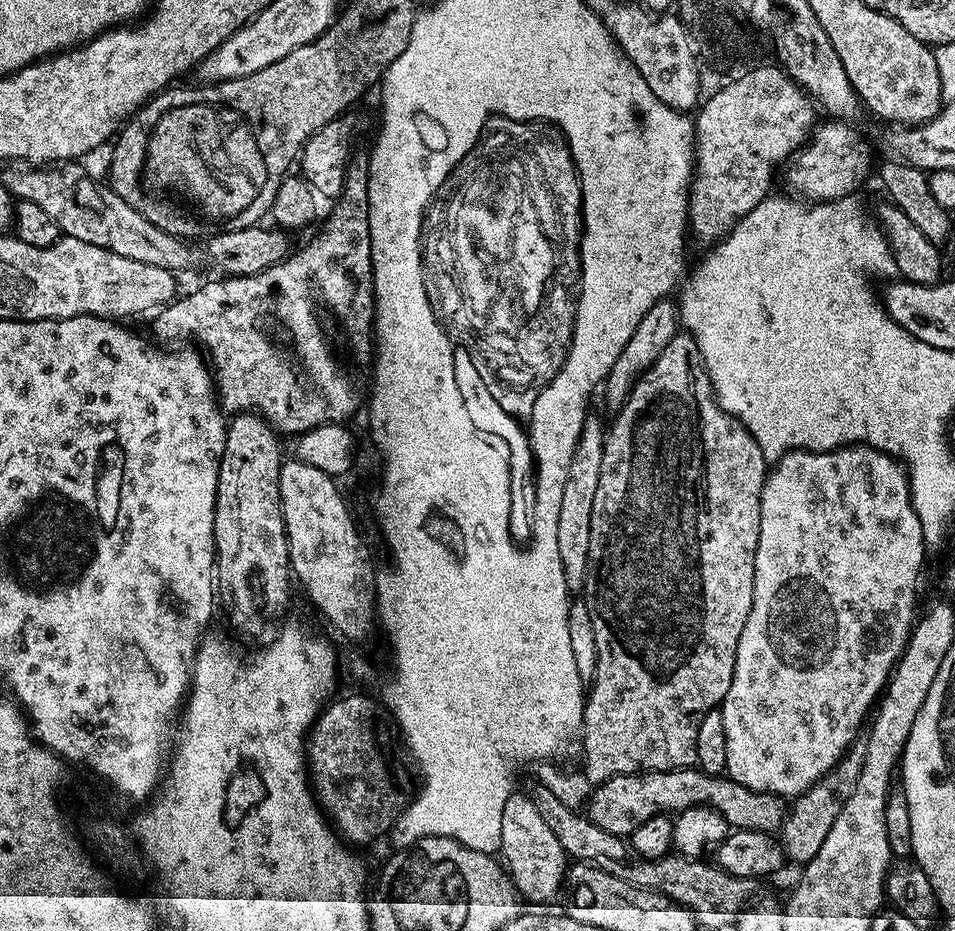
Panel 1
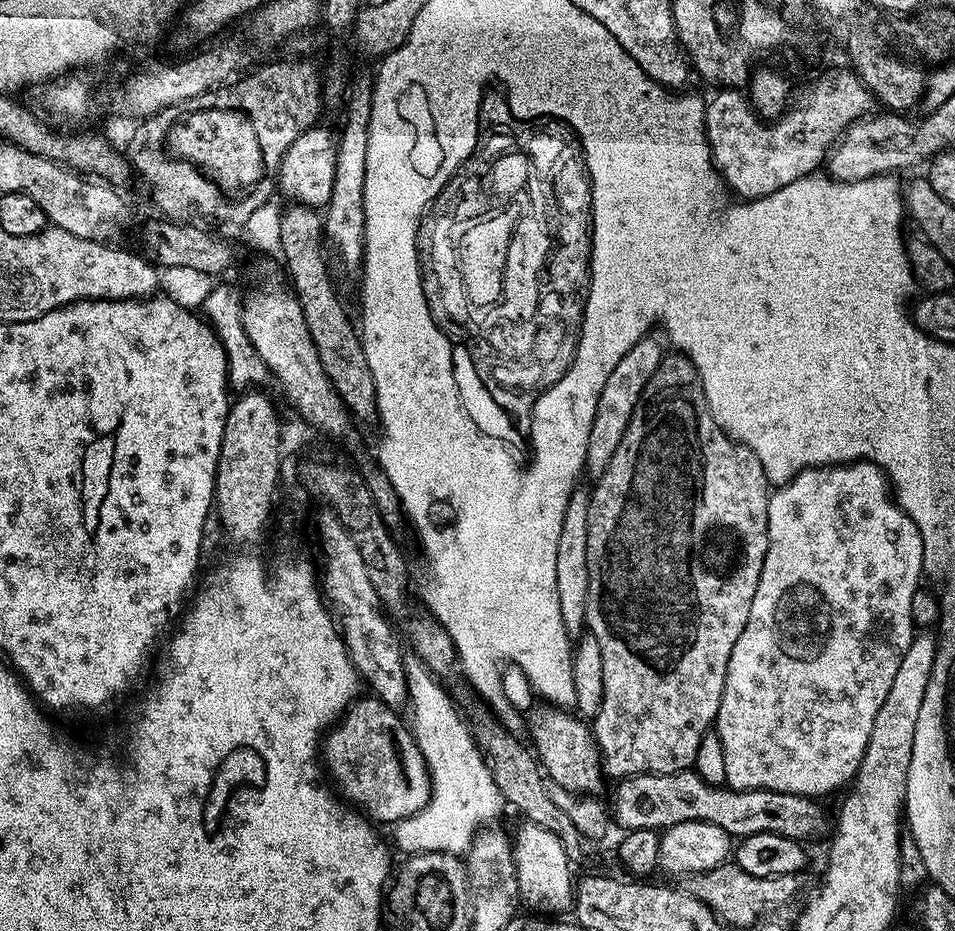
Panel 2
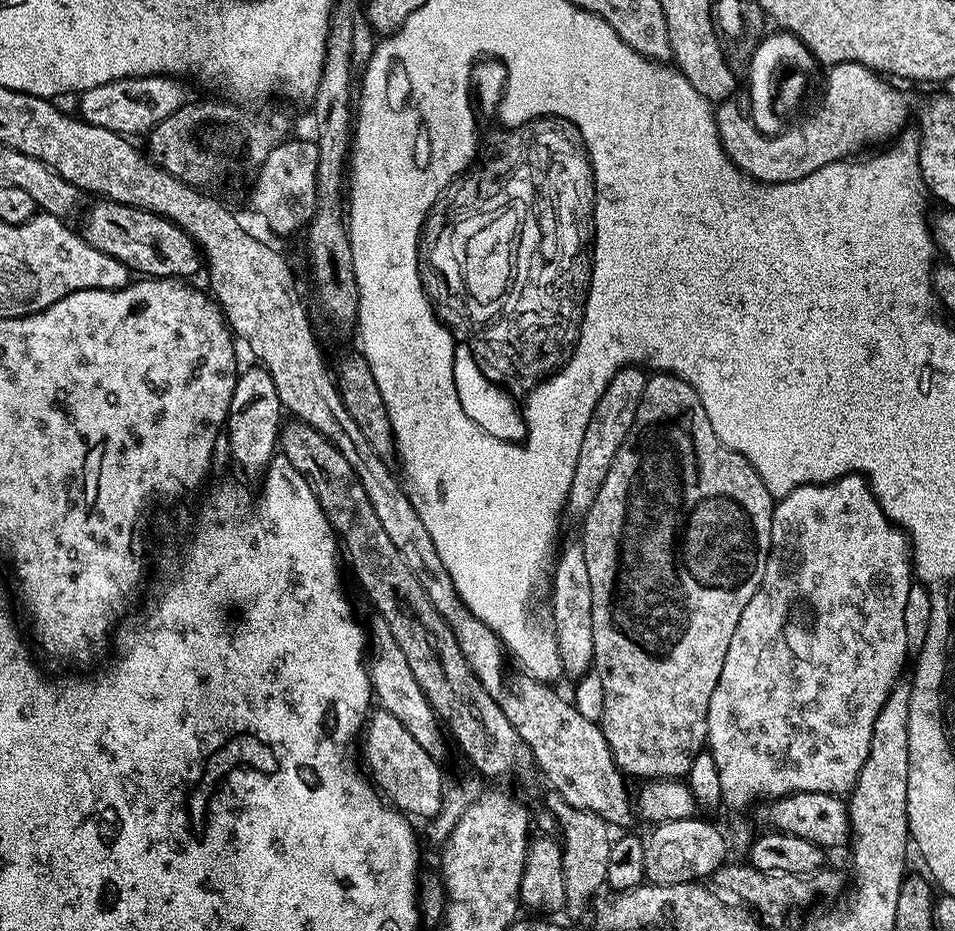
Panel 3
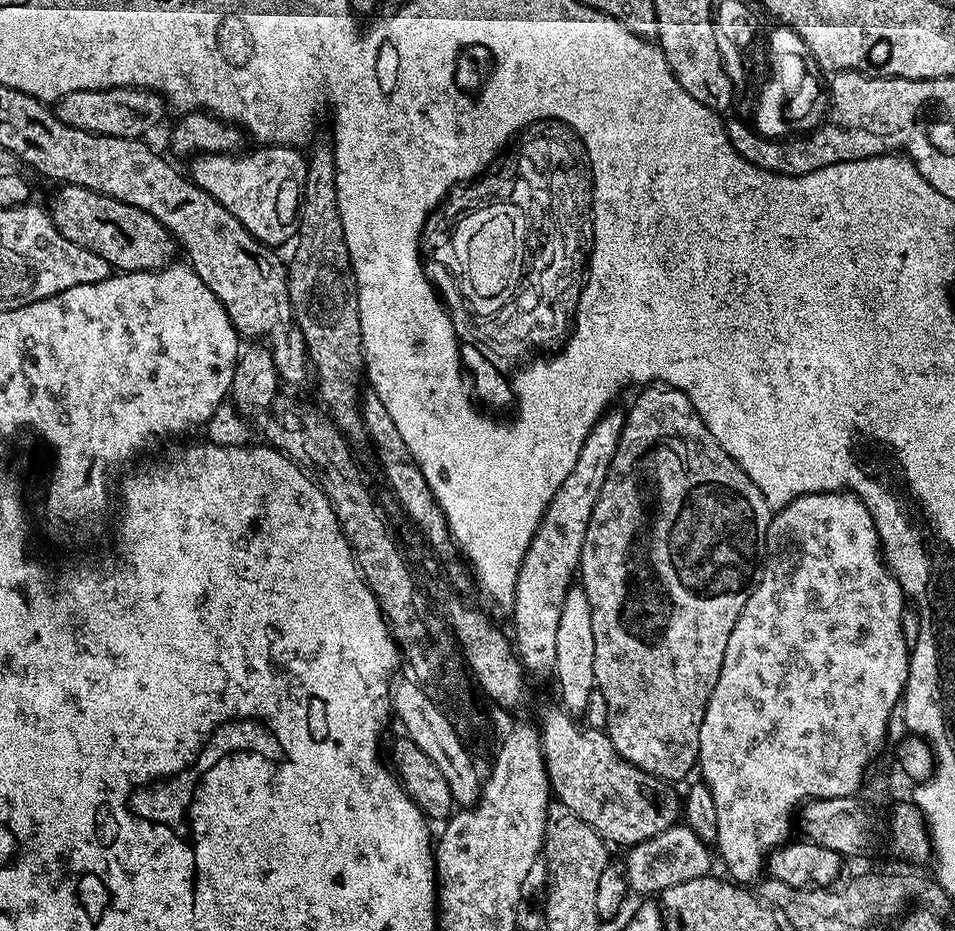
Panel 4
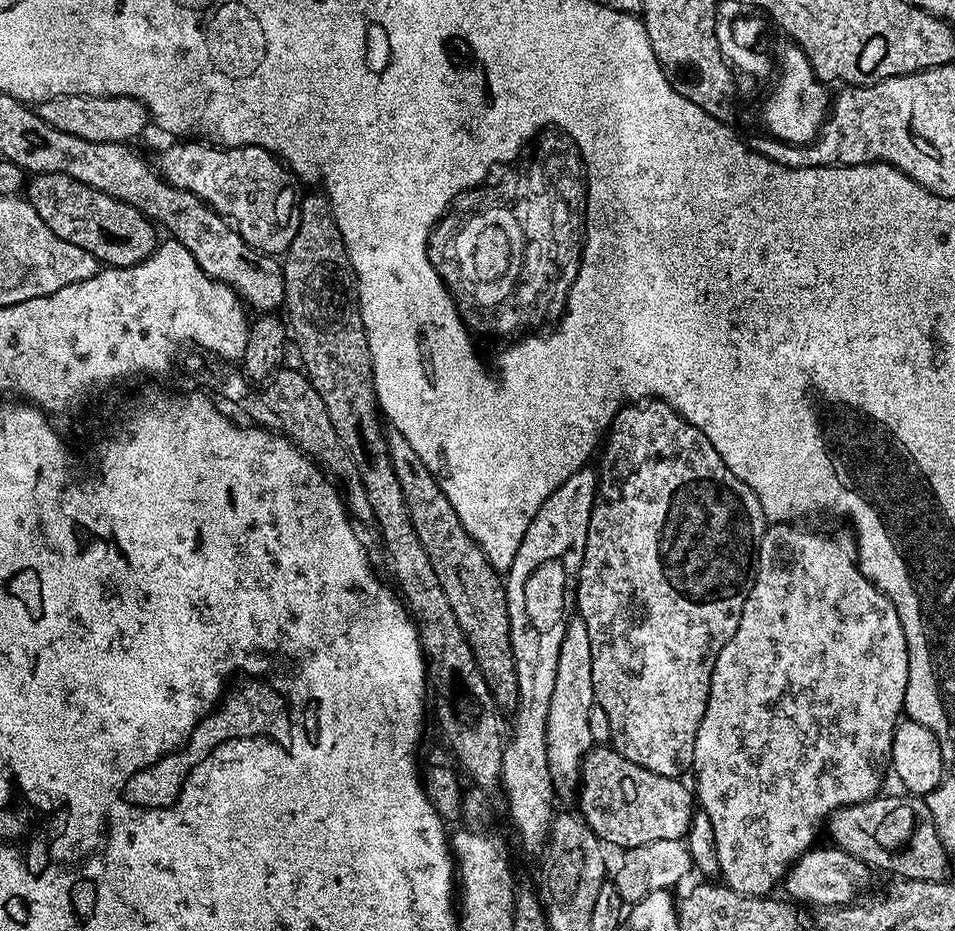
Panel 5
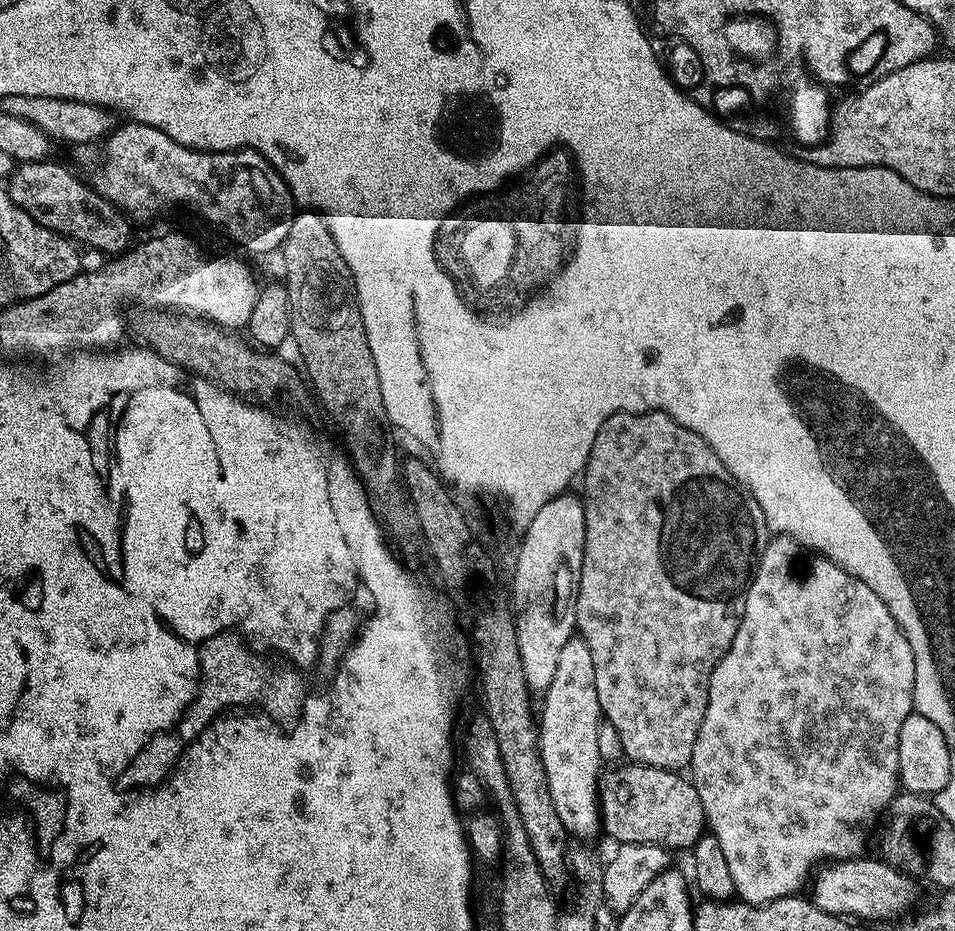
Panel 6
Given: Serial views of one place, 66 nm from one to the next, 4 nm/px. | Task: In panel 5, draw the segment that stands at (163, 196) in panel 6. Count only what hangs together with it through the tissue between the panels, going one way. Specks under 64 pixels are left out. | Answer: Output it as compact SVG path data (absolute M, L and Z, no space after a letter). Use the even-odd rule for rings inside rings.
M188 138L172 145L160 156L158 171L164 179L182 190L190 190L224 217L236 233L259 252L287 252L298 230L297 181L280 157L264 148L244 144L241 148L225 148L211 142Z

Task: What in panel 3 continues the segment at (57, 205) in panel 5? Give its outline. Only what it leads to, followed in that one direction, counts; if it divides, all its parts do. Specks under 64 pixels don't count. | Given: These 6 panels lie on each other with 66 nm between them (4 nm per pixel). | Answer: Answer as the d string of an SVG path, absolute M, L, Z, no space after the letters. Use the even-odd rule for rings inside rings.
M103 198L95 201L96 205L84 216L78 225L78 231L94 250L102 250L102 254L110 254L110 258L118 258L133 273L144 278L188 278L202 268L202 253L177 224L171 224L153 212L135 208L129 204L119 204Z

